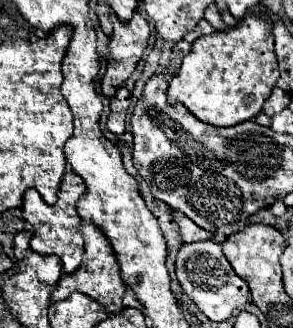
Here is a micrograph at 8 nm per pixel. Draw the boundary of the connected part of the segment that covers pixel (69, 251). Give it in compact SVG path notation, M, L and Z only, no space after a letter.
M28 189L24 193L24 205L22 205L22 217L26 223L32 225L34 237L30 240L30 248L40 255L56 255L62 259L64 273L72 273L80 267L82 253L84 253L84 241L80 233L80 217L68 215L66 211L58 207L50 207L42 201L40 193L34 189Z

